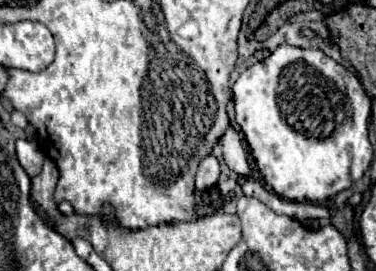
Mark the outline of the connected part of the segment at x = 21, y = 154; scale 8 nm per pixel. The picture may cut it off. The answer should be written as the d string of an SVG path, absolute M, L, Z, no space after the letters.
M18 139L16 141L16 157L20 161L20 165L24 167L24 171L34 177L42 171L42 163L44 163L44 153L40 151L40 147L28 139Z

